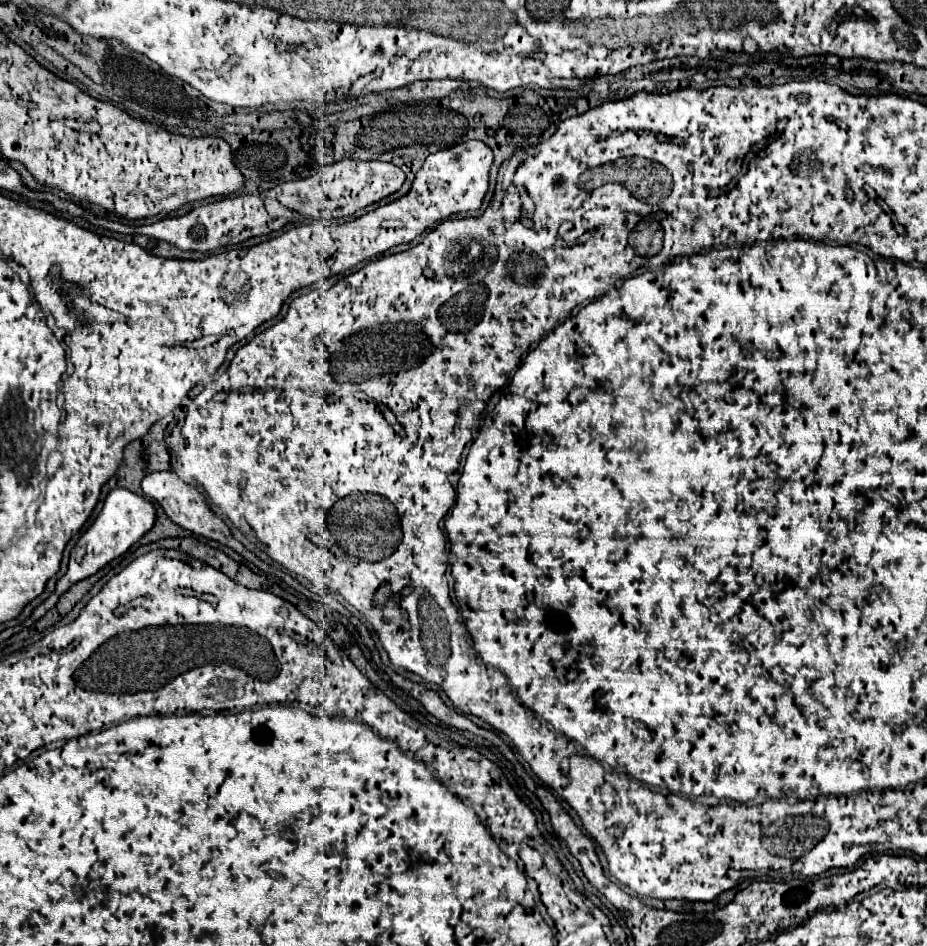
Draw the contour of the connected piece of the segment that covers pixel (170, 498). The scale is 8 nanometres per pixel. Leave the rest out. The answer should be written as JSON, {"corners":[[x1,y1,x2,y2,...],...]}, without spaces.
{"corners":[[152,472,152,474,148,474,148,476,142,480,142,492,144,492,148,498,156,500,156,502,164,508,166,516,168,516,174,524,178,524,178,526,182,526,182,528,186,528,186,530,190,530,190,532,194,532,194,534,198,534,198,536,212,538,212,540,216,540,216,542,220,542,220,544,224,544,224,546,230,546,230,548,234,548,234,550,240,552,240,542,232,536,232,532,230,532,230,528,226,526,226,522,220,520,220,518,208,508,206,498,204,498,194,486,186,484,178,474,174,474,174,472]]}

